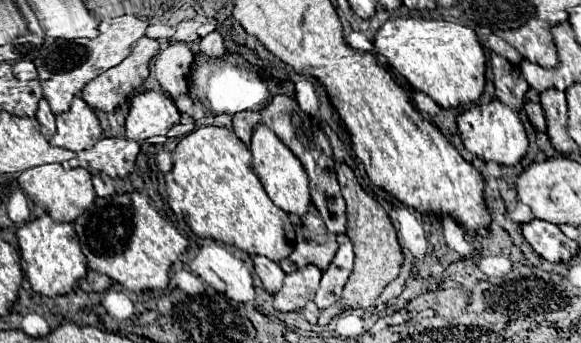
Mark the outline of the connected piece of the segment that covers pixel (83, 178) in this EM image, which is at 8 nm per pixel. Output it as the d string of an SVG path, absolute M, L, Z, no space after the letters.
M46 163L46 165L22 171L20 177L18 177L18 183L24 189L24 193L34 201L34 205L40 205L54 221L72 223L96 199L96 191L94 191L94 185L92 185L92 175L82 167L64 169L60 163Z

